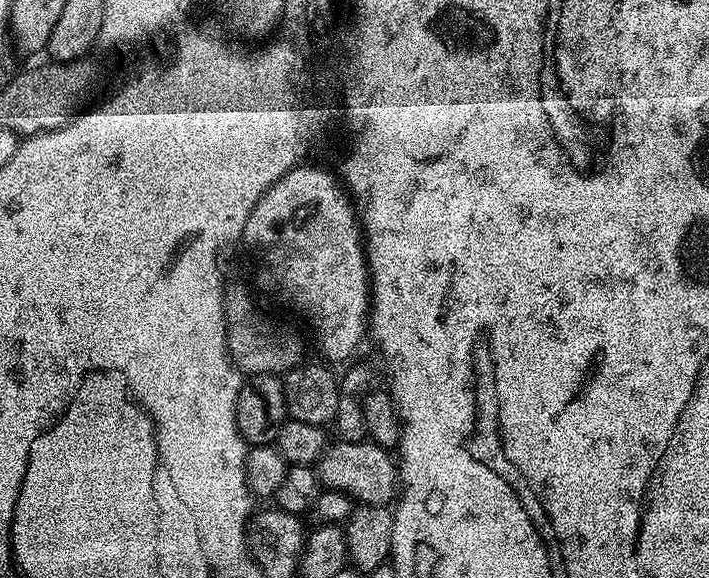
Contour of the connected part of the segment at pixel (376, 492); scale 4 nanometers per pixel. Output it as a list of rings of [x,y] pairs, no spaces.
[[[359,440],[353,444],[329,443],[318,461],[321,485],[333,492],[346,492],[360,504],[388,506],[398,496],[398,464],[393,453],[381,444]]]

